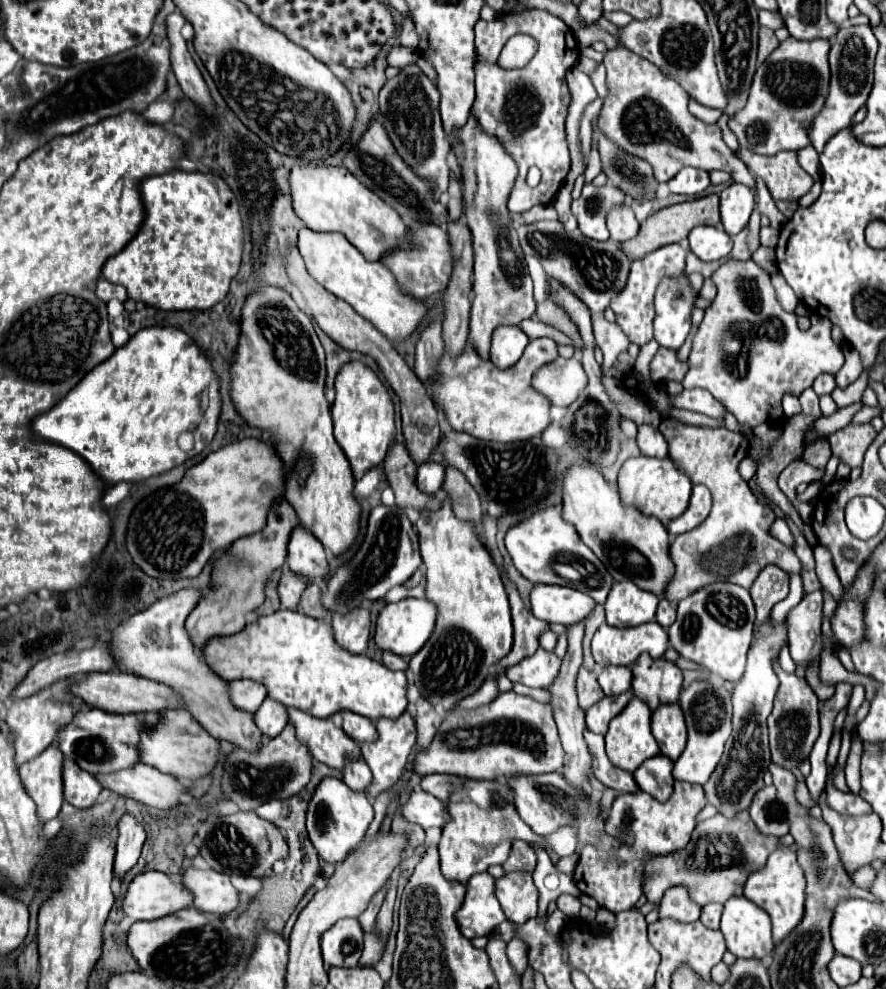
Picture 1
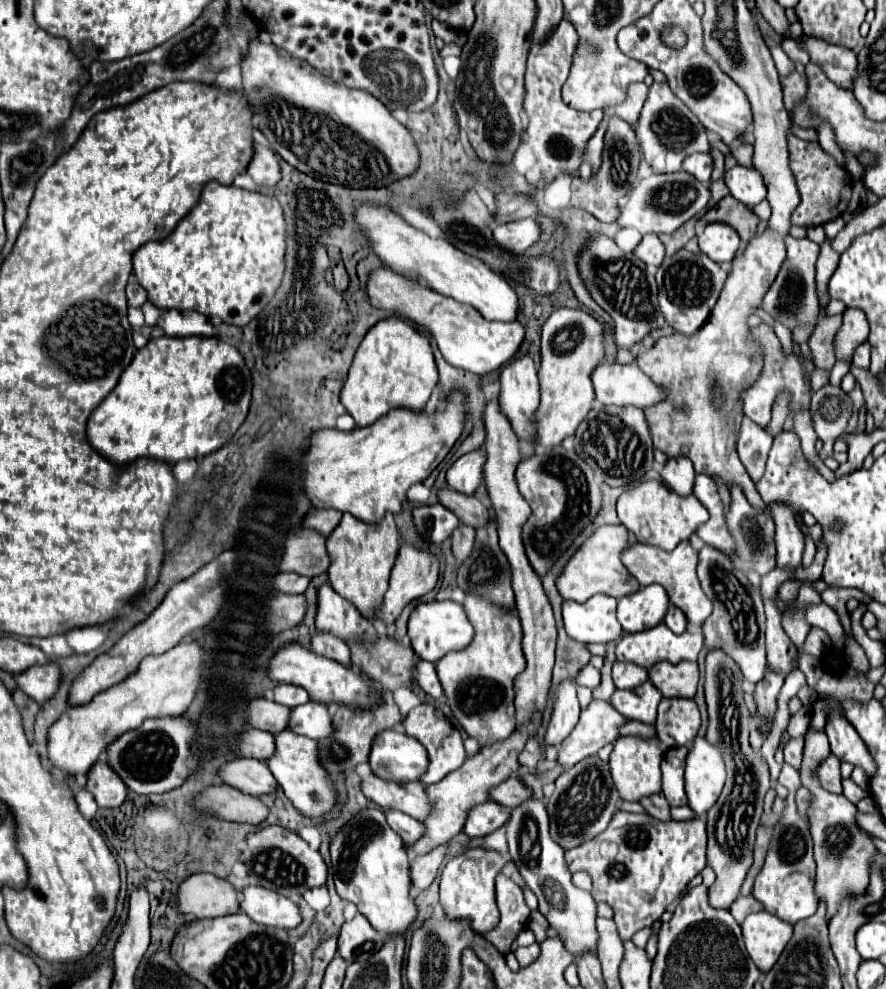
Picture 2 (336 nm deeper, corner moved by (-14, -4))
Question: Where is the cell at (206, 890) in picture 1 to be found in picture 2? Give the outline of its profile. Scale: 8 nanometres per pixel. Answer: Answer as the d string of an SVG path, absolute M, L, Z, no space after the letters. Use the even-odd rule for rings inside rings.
M249 885L239 893L239 909L259 925L291 929L301 923L298 904L275 891Z

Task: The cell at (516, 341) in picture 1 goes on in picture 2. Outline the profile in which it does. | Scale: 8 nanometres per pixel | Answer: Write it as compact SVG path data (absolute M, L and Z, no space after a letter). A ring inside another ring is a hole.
M521 355L505 365L501 373L499 403L503 413L511 417L511 425L517 437L535 443L533 439L533 413L539 405L539 383L535 361L529 355Z

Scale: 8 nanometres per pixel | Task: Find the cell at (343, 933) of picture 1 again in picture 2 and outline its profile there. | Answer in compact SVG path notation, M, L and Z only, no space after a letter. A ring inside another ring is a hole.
M355 915L355 919L343 923L339 933L337 953L347 961L367 961L375 955L383 945L383 935L371 927L371 923L363 915Z

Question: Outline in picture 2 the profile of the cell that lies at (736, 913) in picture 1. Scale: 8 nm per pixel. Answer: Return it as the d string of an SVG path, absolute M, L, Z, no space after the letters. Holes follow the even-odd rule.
M767 911L751 913L741 927L745 947L753 963L767 973L779 959L787 941L791 939L793 927Z

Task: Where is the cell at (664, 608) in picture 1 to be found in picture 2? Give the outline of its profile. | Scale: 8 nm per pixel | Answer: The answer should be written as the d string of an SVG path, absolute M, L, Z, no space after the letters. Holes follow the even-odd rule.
M671 605L669 611L667 611L667 615L665 615L665 625L667 625L673 633L679 635L679 633L683 633L685 627L687 627L687 617L681 613L679 607Z

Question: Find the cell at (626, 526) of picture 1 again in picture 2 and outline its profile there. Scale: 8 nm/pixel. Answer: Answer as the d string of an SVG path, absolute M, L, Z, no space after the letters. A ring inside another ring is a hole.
M631 541L629 547L621 553L621 561L627 567L627 571L639 581L641 587L647 587L651 583L657 583L661 587L665 587L669 601L673 605L677 605L685 615L687 621L693 625L701 625L713 611L713 603L707 599L707 595L703 593L699 579L697 579L697 561L699 561L699 553L691 547L689 541L681 541L673 551L663 551L657 547L649 547L645 543L639 541Z

